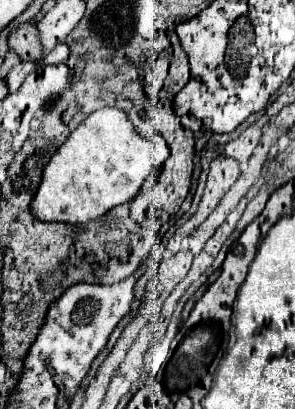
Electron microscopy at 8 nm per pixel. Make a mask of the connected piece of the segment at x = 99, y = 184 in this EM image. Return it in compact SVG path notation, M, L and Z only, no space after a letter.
M100 108L92 112L50 158L50 162L42 172L40 188L30 204L30 210L38 220L44 222L86 224L90 220L98 220L110 208L132 200L138 194L144 180L150 174L158 174L162 170L166 156L168 156L168 146L164 138L160 138L158 134L154 134L152 138L140 136L120 108Z

